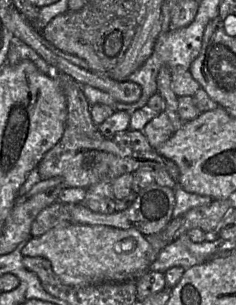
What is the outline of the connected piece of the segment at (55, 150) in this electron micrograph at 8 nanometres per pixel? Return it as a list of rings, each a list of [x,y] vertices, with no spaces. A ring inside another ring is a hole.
[[[66,127],[62,138],[48,150],[38,164],[41,180],[62,177],[66,187],[88,187],[101,181],[113,181],[125,173],[134,173],[141,167],[164,167],[166,159],[154,150],[141,131],[125,132],[105,137],[101,132],[88,136],[75,127]]]

